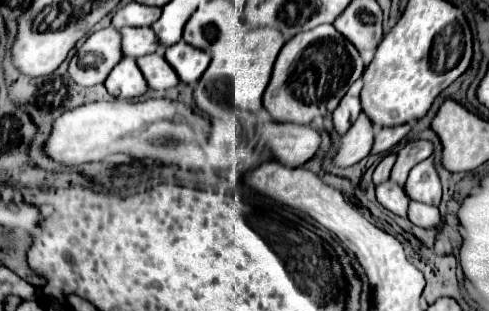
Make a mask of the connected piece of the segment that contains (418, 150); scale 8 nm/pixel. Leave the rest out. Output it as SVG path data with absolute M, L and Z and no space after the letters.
M419 139L419 141L409 141L401 151L399 151L399 157L397 157L397 165L393 167L393 173L391 173L391 179L397 181L397 183L405 183L407 181L407 175L409 171L425 161L427 157L433 155L433 143L431 141L425 141L425 139Z

